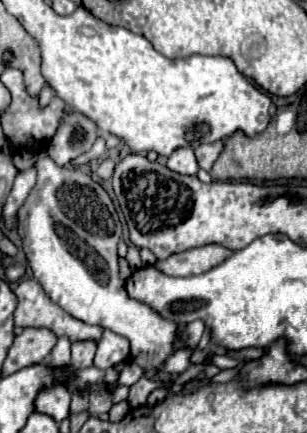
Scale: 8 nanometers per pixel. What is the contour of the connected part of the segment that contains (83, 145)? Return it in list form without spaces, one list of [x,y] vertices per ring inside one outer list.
[[[67,108],[65,114],[59,118],[59,128],[49,142],[47,152],[59,166],[67,166],[81,154],[89,152],[97,136],[99,134],[95,120]]]

